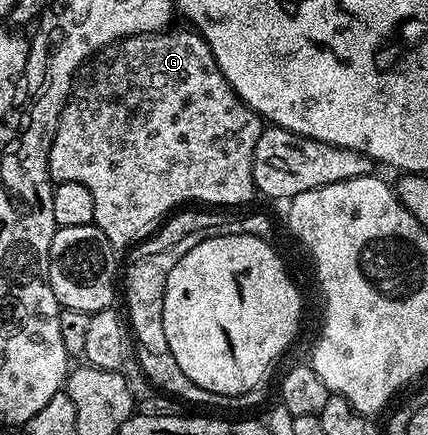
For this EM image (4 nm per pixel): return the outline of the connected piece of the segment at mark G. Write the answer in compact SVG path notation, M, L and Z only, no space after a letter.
M162 31L125 37L122 41L116 41L96 54L87 65L90 73L82 72L80 74L79 80L72 87L68 101L61 108L61 118L51 143L50 177L54 182L83 183L83 187L87 187L87 191L91 191L91 199L95 199L94 222L103 231L103 235L107 235L109 244L117 251L121 251L124 245L133 247L152 237L161 228L166 218L186 203L200 203L205 207L229 207L225 205L245 205L252 197L255 197L253 156L255 155L255 143L259 143L259 135L263 128L263 118L251 107L247 107L247 103L243 103L243 99L239 99L239 95L231 87L231 83L227 83L223 71L219 71L219 67L215 63L215 55L211 55L209 44L202 39L200 33L196 31L173 32Z

